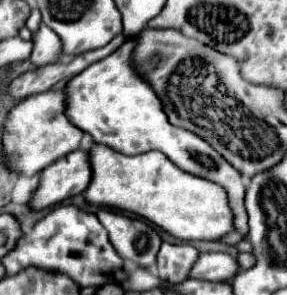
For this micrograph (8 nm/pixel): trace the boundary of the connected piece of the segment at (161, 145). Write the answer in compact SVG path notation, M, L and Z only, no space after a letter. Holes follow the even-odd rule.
M136 37L126 39L112 55L106 59L90 65L80 75L76 75L68 83L68 109L66 115L72 119L74 125L78 125L82 131L92 135L92 139L100 145L108 145L124 155L138 155L146 151L162 151L168 159L174 161L180 169L216 181L228 191L228 197L232 201L234 209L234 225L236 231L248 233L246 223L246 209L244 209L244 185L242 175L212 149L202 137L196 137L196 133L188 133L186 129L176 129L162 105L160 97L154 93L152 85L134 69L132 63L132 51L136 47ZM200 157L206 157L212 165L204 165Z

